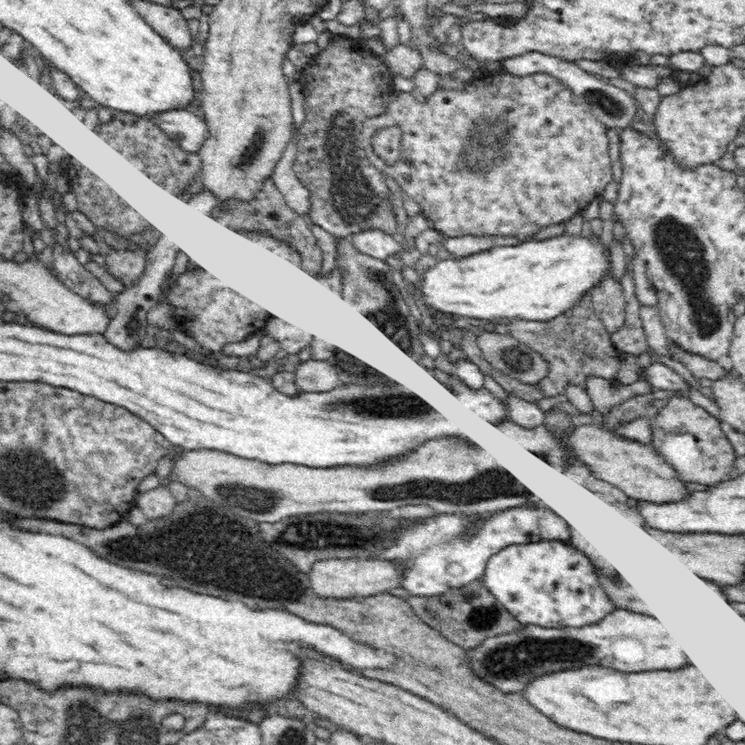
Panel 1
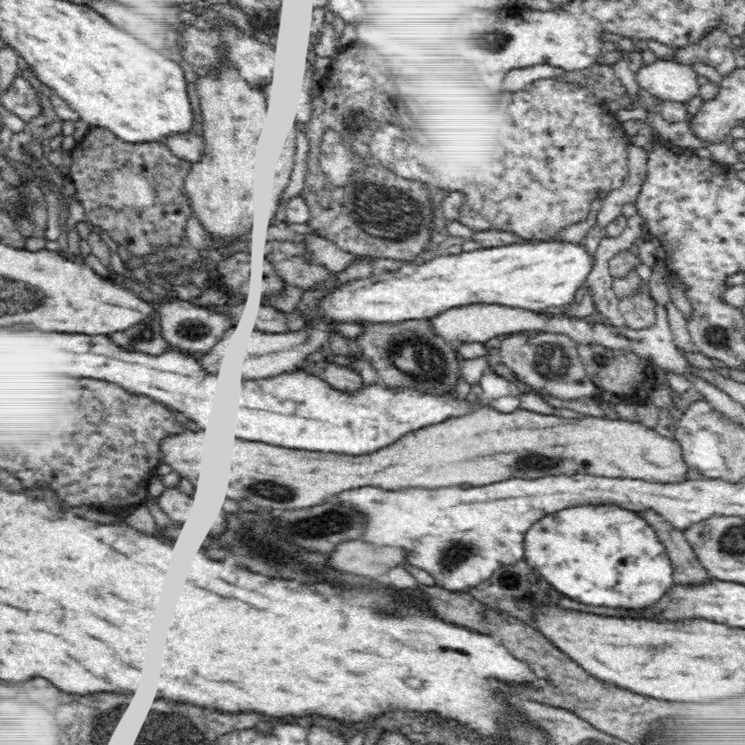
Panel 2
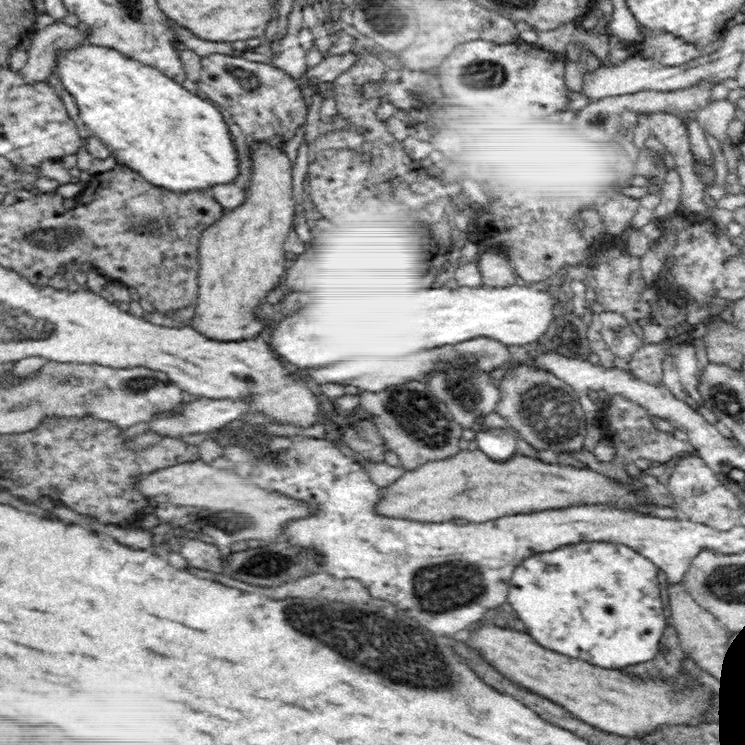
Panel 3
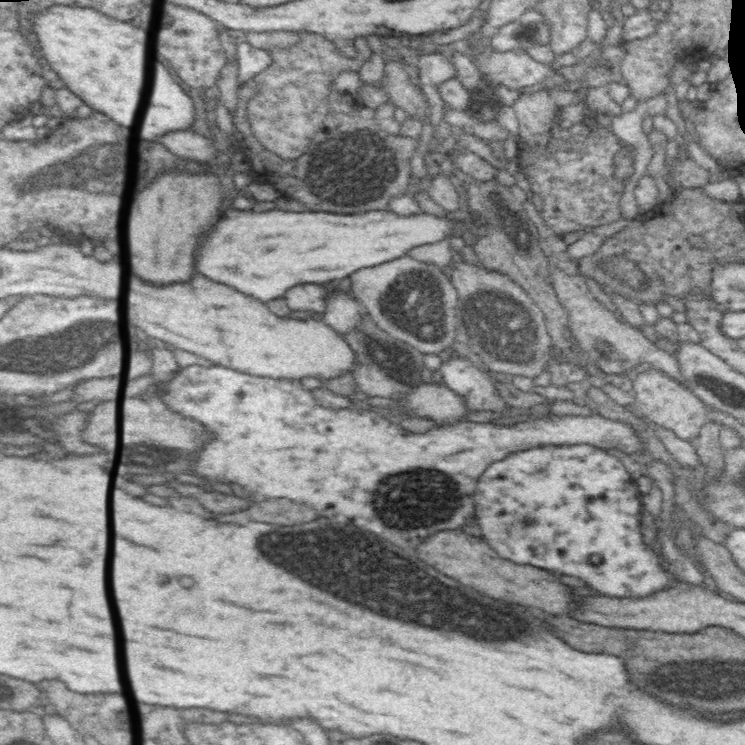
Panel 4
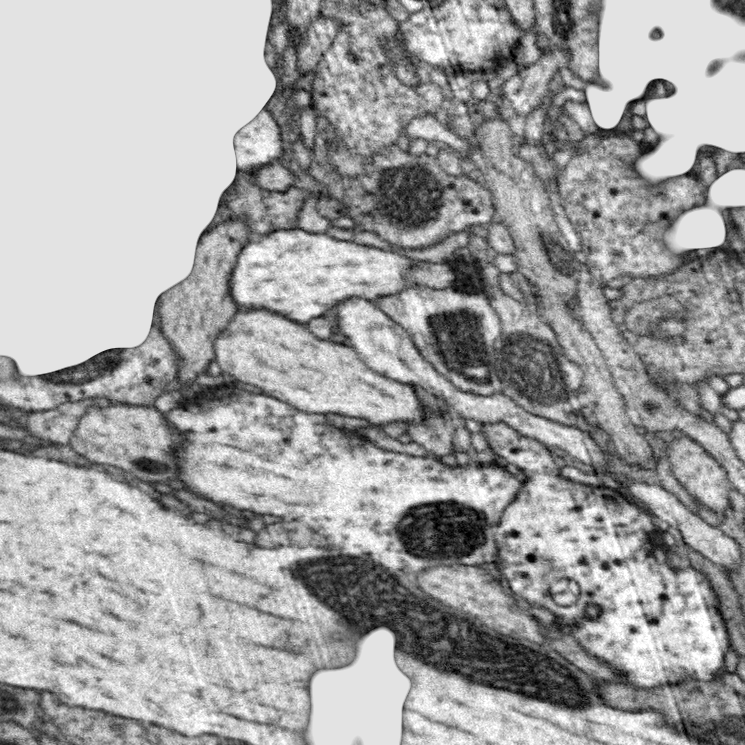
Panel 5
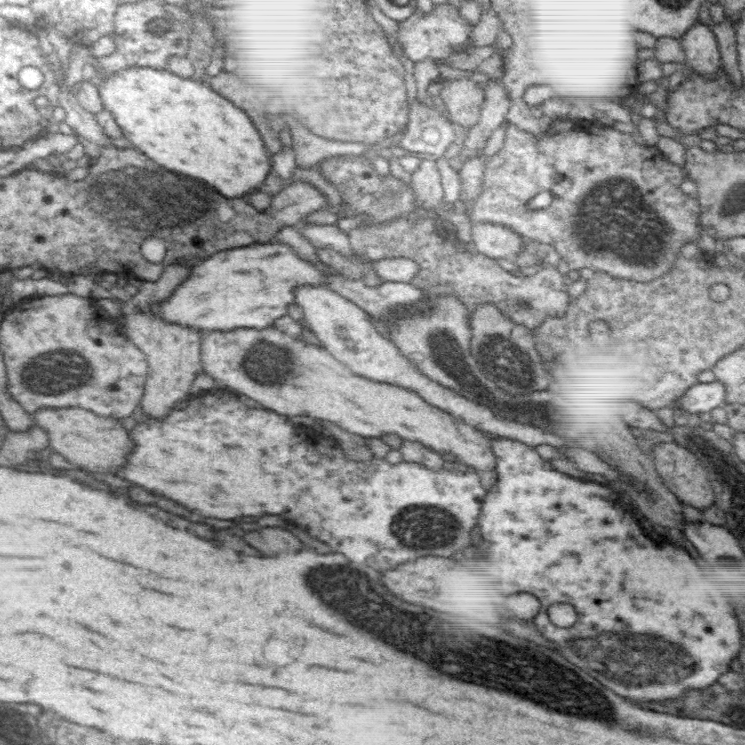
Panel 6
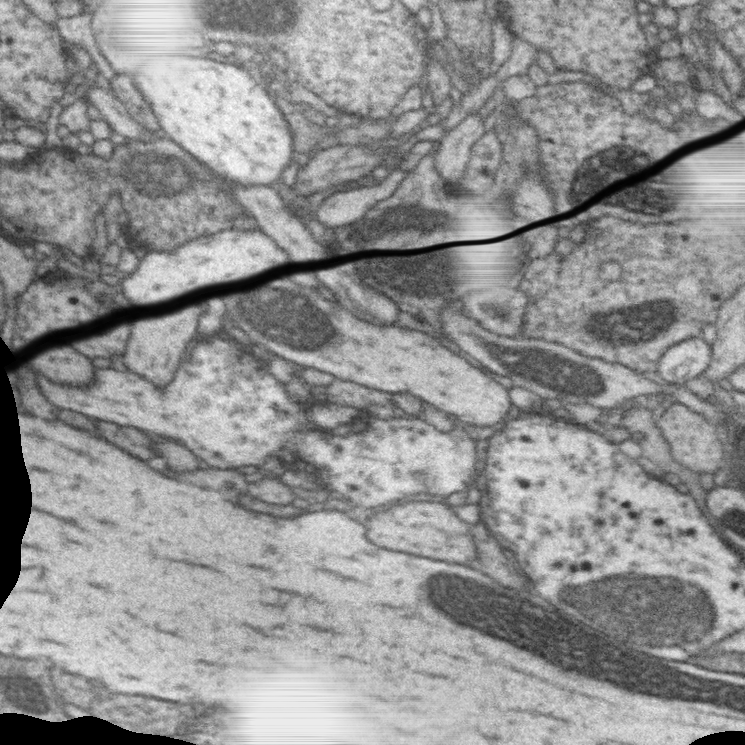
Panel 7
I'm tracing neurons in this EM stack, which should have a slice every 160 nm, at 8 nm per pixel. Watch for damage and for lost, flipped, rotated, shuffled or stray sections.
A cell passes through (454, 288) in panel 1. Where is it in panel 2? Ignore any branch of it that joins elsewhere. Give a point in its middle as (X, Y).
(532, 277)

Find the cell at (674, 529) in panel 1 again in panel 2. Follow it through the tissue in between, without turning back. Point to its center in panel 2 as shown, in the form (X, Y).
(460, 536)

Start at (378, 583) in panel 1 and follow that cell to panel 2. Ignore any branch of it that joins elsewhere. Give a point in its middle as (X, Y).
(361, 558)

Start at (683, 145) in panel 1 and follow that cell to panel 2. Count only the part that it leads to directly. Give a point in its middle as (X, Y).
(739, 94)

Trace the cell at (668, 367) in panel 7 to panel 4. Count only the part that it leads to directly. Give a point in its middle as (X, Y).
(744, 324)

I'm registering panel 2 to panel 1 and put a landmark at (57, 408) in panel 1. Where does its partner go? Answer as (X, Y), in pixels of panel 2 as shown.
(82, 405)

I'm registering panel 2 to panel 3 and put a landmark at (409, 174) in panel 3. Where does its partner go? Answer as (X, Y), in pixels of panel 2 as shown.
(403, 136)

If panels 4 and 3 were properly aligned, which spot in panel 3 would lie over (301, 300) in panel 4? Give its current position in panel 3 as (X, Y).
(346, 373)

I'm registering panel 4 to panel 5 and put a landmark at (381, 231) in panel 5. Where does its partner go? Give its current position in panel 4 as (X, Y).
(323, 200)

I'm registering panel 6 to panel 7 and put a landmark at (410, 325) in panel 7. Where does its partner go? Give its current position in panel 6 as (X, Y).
(401, 374)

